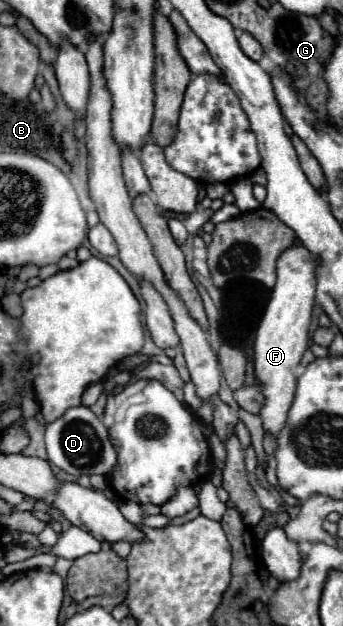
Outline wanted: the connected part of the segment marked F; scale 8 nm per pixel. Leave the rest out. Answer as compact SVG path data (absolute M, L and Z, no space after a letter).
M296 239L276 261L276 285L268 299L266 311L260 319L256 341L254 341L254 373L258 383L262 385L262 393L266 403L260 411L264 431L278 435L280 429L286 425L288 409L294 401L296 391L296 375L294 369L298 367L304 351L308 349L308 329L312 321L312 307L314 307L314 291L316 291L316 267L320 261Z

